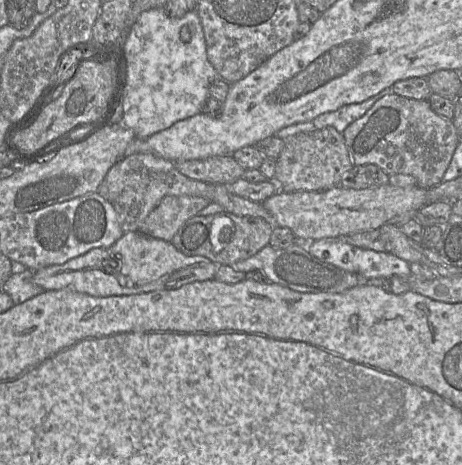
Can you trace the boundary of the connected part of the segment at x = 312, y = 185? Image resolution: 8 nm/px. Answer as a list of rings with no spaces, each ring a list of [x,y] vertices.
[[[325,127],[284,139],[284,147],[276,160],[275,178],[267,180],[286,192],[326,190],[337,186],[342,175],[353,166],[342,133],[334,127]]]

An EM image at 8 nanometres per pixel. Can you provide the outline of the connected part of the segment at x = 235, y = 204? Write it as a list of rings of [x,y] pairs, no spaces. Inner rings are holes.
[[[136,153],[120,159],[107,172],[98,193],[112,204],[124,232],[139,231],[146,217],[167,195],[204,197],[220,204],[224,211],[232,214],[271,220],[262,202],[233,194],[224,184],[190,179],[176,169],[174,162],[152,153]]]

